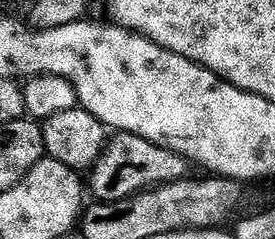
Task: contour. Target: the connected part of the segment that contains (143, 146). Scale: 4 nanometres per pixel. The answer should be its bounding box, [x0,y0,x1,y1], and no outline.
[87,132,187,204]

